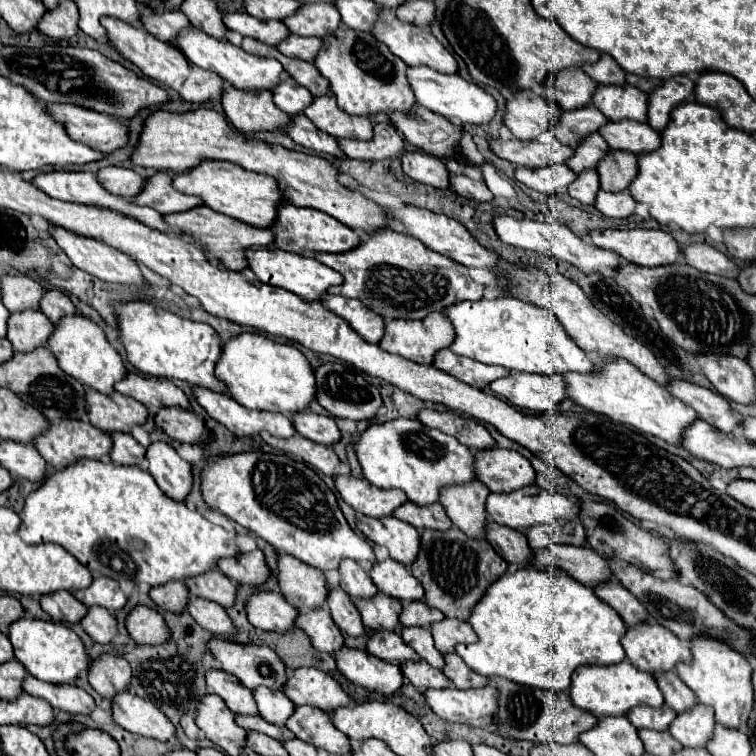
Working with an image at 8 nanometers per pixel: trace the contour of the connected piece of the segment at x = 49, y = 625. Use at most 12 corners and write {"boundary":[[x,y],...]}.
{"boundary":[[22,616],[8,638],[38,680],[88,670],[82,640],[60,622]]}

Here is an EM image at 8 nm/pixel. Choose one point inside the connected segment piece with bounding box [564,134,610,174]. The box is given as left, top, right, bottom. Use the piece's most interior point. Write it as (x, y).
(586, 156)

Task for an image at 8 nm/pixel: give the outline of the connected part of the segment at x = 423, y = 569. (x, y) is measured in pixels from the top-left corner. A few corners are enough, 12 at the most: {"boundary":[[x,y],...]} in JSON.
{"boundary":[[424,530],[424,600],[466,620],[508,564],[488,540]]}

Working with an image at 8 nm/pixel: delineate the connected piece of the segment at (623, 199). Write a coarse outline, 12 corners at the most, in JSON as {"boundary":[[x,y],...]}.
{"boundary":[[598,190],[594,208],[608,218],[628,218],[636,200],[624,192]]}

